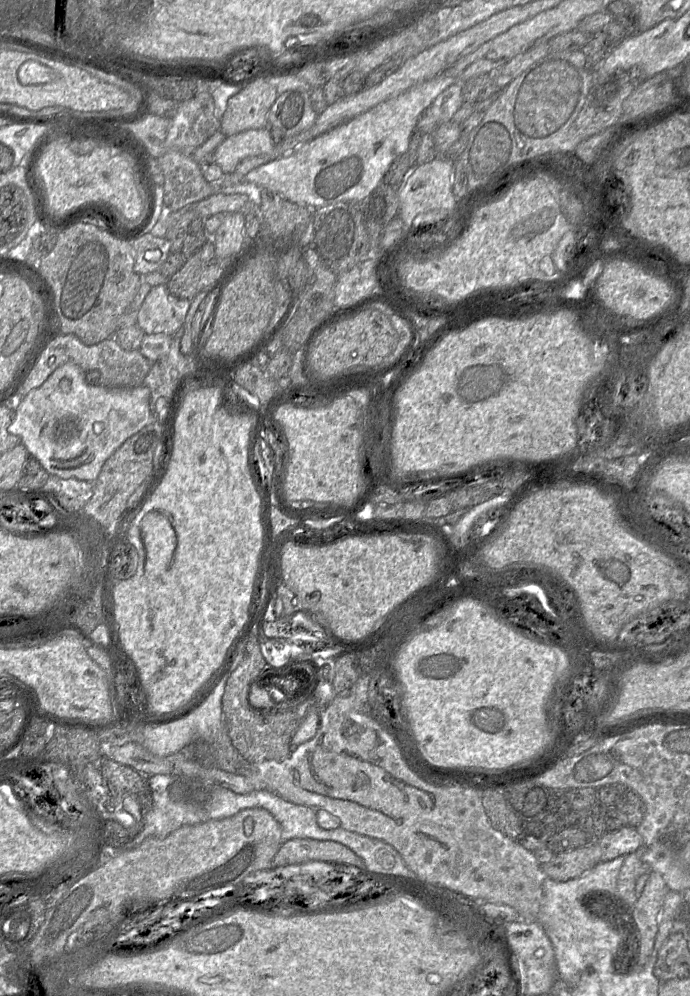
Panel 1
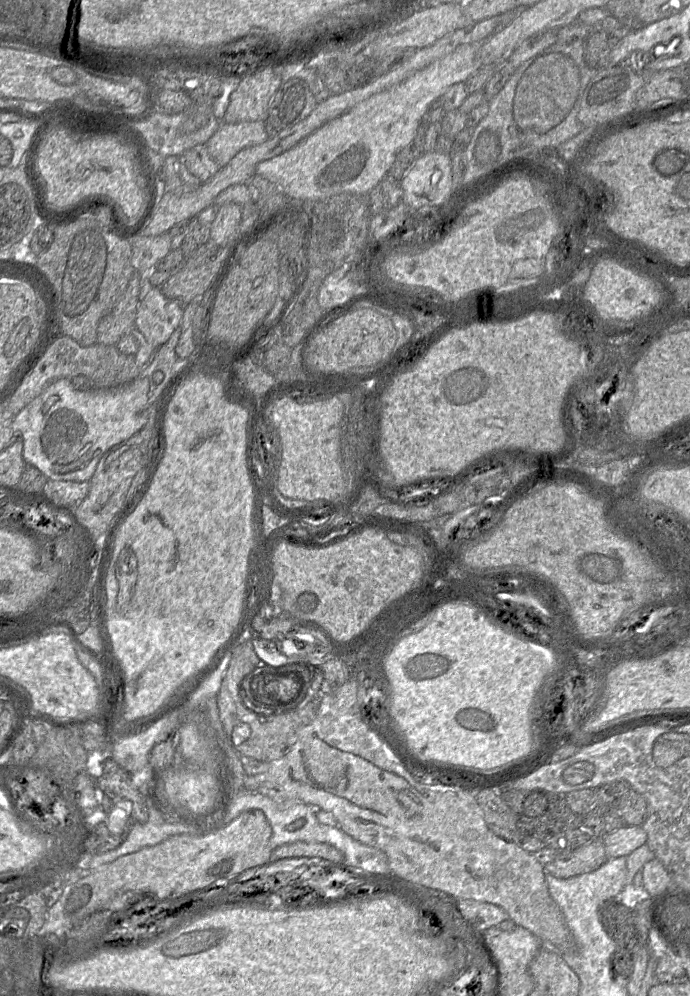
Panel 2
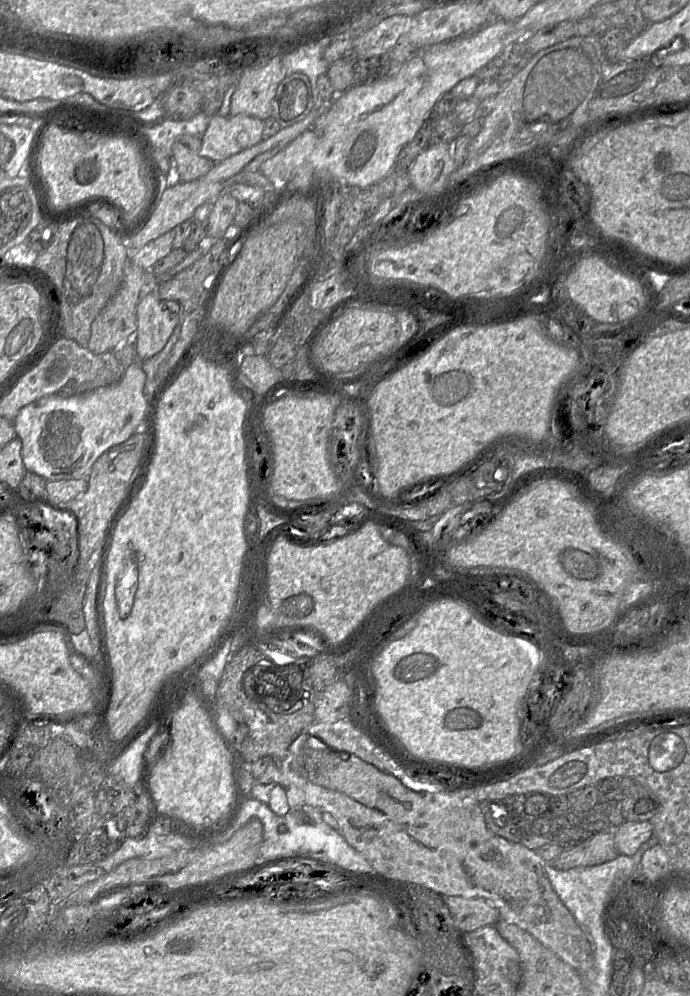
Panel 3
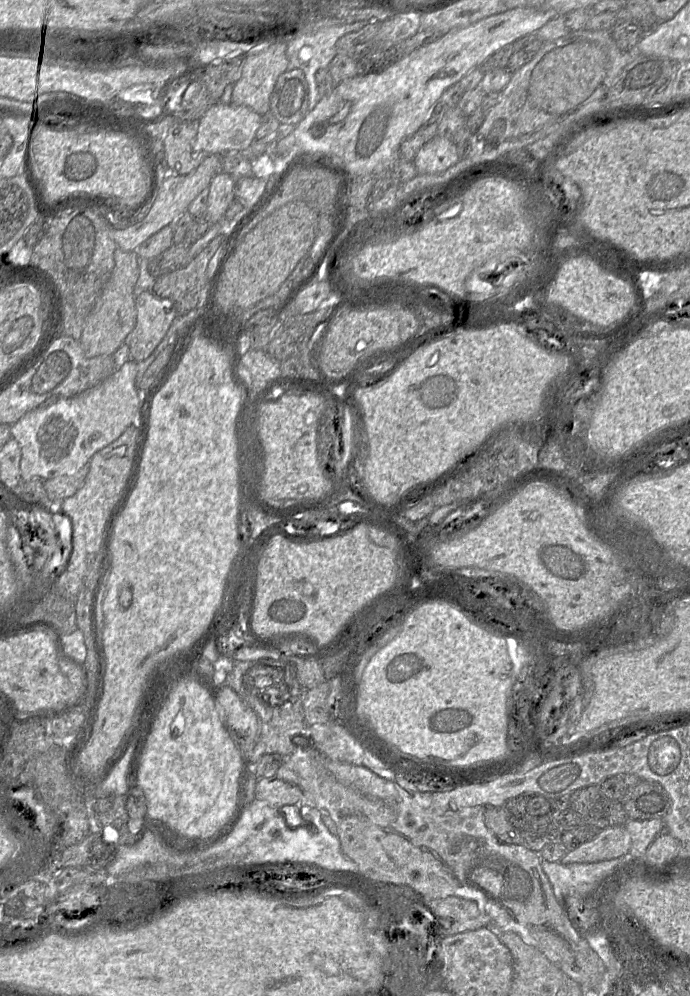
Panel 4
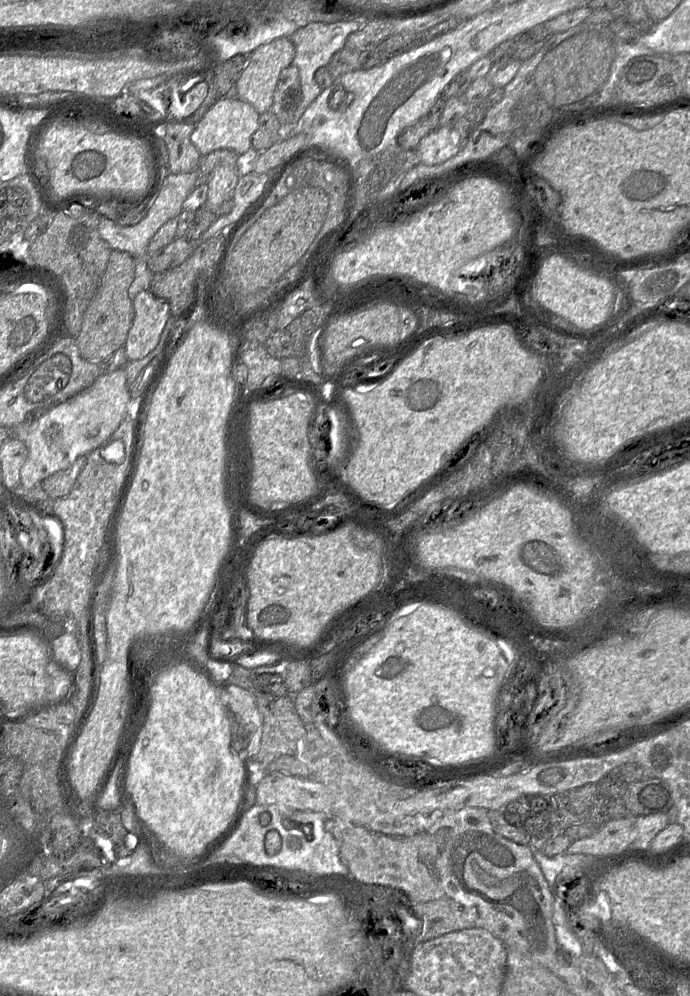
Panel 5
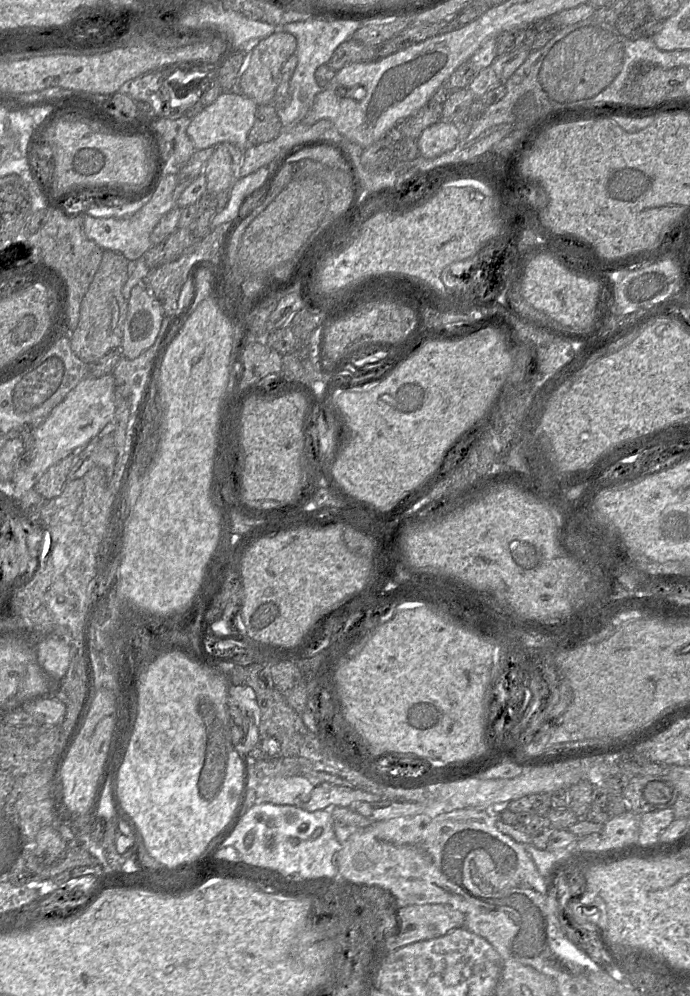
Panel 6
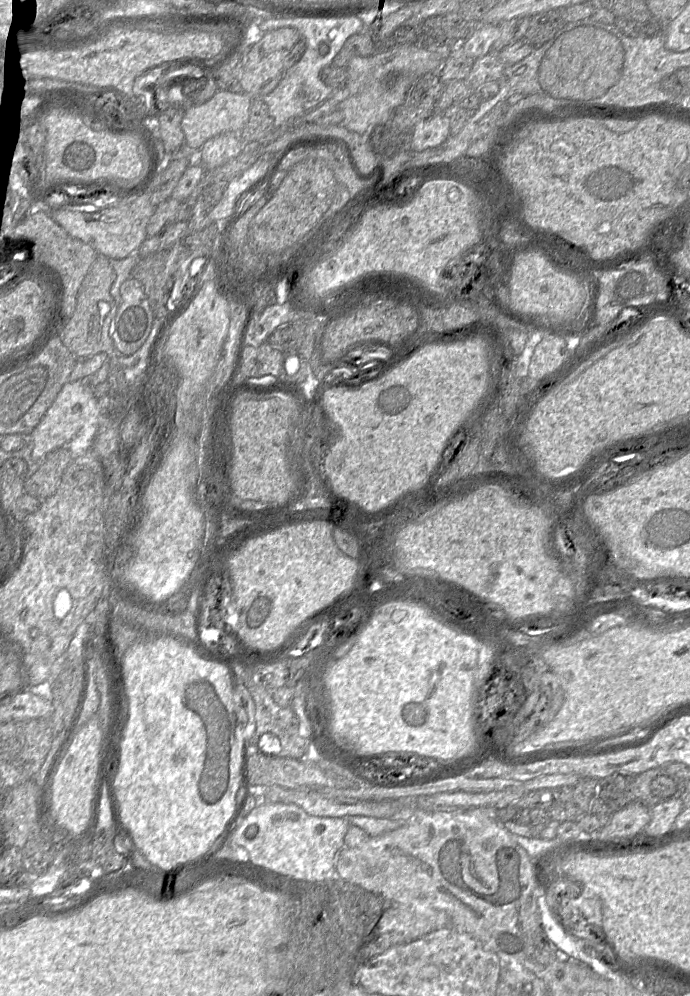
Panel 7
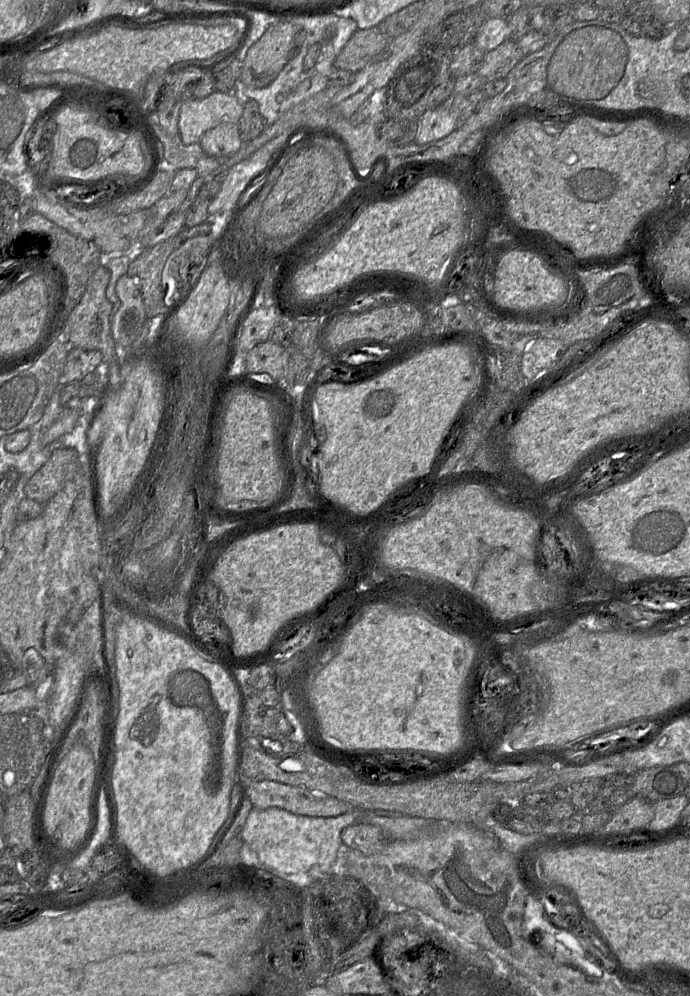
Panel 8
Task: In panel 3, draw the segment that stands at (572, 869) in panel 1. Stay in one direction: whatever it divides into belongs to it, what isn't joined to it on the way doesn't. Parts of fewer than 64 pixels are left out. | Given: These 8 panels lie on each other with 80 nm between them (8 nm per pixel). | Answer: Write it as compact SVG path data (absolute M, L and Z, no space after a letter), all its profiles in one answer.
M607 829L565 848L552 863L556 869L569 870L579 866L593 866L615 859L619 855L614 842L614 830Z

